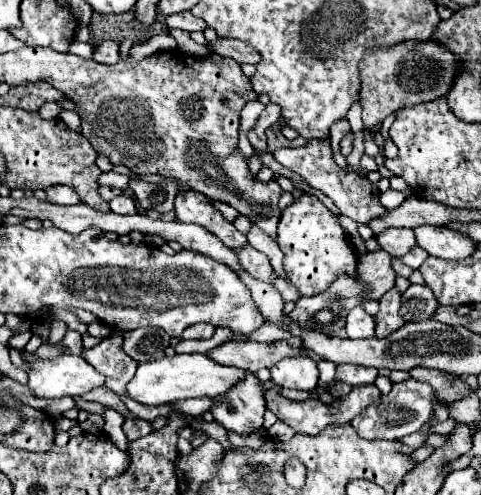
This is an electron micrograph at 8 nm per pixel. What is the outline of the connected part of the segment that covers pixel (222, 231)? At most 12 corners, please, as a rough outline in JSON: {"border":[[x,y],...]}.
{"border":[[178,193],[178,221],[202,225],[230,249],[248,243],[202,193]]}

